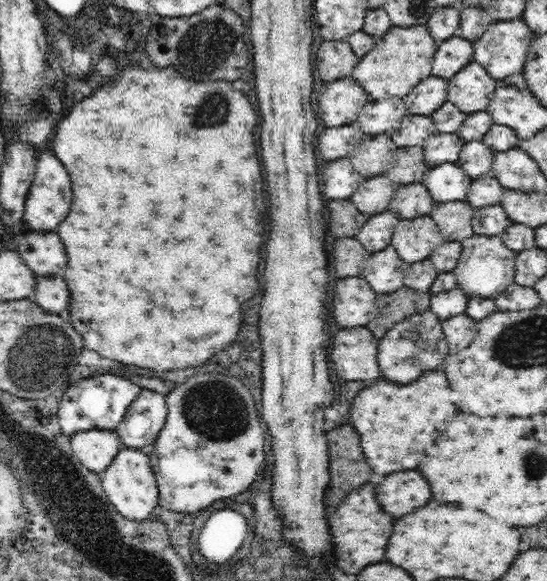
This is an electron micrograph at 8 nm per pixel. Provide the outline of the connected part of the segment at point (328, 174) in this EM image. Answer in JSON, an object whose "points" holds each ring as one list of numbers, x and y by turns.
{"points":[[349,157,330,161,320,176,324,183,322,189,330,199,350,198,353,192,367,180,355,171]]}

